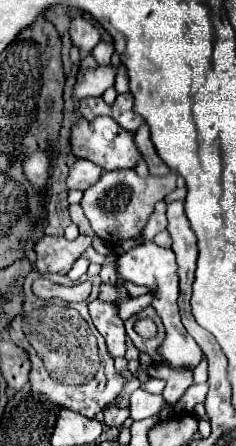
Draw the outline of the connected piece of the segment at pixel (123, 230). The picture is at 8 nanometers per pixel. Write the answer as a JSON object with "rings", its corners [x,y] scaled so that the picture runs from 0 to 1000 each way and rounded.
{"rings":[[[508,379],[508,383],[441,383],[407,415],[356,428],[339,451],[356,482],[373,487],[398,522],[466,549],[508,540],[542,540],[593,527],[602,509],[619,504],[627,487],[653,473],[653,460],[686,451],[712,433],[746,424],[746,388],[712,397],[585,397],[568,379]]]}

